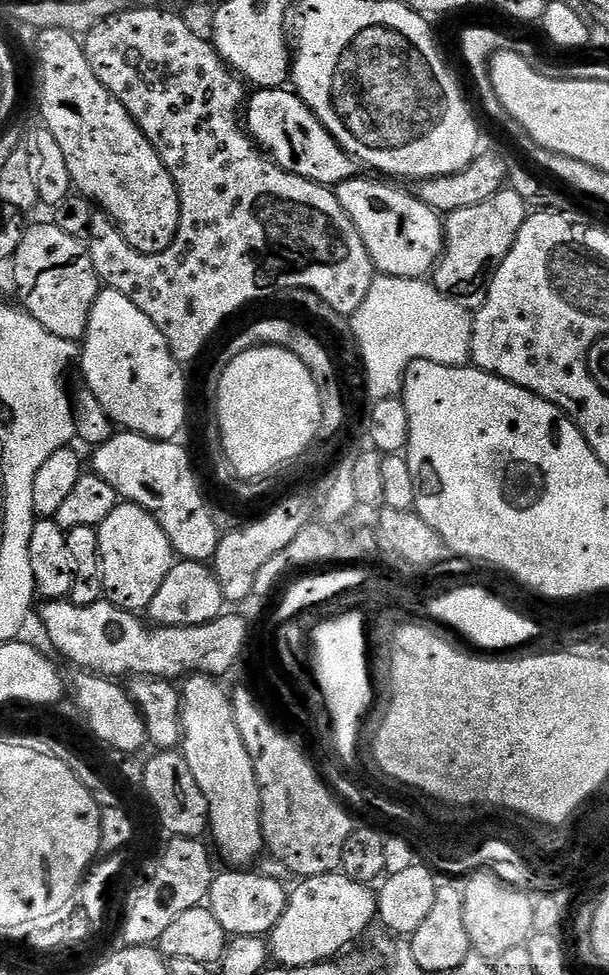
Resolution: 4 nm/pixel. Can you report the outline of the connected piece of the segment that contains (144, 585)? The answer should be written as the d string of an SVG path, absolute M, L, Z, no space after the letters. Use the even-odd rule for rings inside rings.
M117 503L110 518L98 529L100 547L100 580L104 584L103 599L127 612L143 613L158 593L174 563L174 553L166 530L142 506Z

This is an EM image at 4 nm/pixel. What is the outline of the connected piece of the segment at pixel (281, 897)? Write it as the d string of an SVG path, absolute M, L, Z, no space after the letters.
M228 870L232 872L217 871L212 877L206 907L210 914L218 920L222 930L229 937L233 936L263 936L271 933L282 910L286 908L289 889L285 881L275 880L266 875L263 870L246 872L250 870Z

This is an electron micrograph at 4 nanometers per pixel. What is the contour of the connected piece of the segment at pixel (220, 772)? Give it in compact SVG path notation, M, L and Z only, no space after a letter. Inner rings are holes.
M192 674L183 681L178 692L180 701L180 735L182 755L190 766L190 774L198 782L208 803L210 833L229 865L246 866L250 857L265 847L260 828L259 788L250 754L238 734L232 709L232 697L219 688L215 679Z

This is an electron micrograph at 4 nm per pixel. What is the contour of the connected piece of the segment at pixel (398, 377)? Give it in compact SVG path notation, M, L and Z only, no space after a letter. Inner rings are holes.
M377 275L370 286L370 294L366 294L362 306L358 306L358 310L350 318L354 344L360 347L360 356L364 359L364 380L368 383L371 399L377 401L397 395L402 388L404 371L415 360L453 366L467 365L472 354L472 317L473 313L469 309L446 298L427 279L407 280L401 276Z

